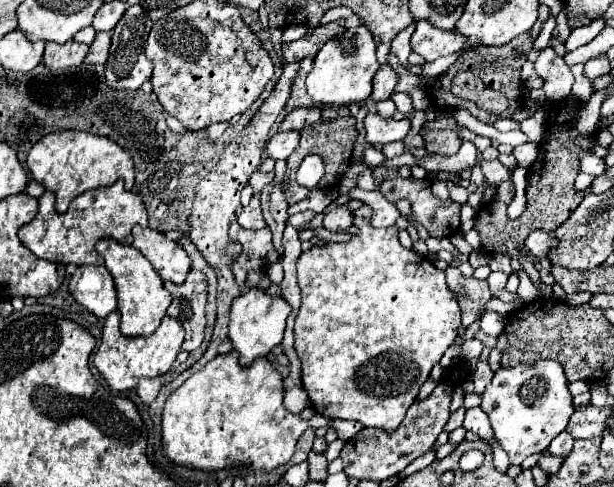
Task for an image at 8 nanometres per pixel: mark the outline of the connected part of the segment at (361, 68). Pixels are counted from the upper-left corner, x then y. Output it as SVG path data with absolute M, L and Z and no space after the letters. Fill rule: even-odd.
M366 26L346 30L340 38L326 42L314 58L314 68L306 78L306 88L316 104L324 106L348 106L362 104L372 94L372 78L380 68L376 60L376 42Z

